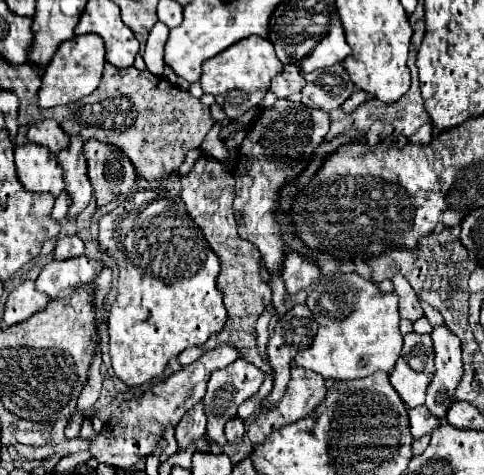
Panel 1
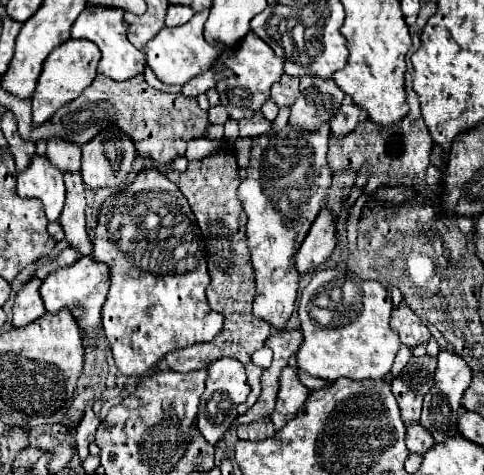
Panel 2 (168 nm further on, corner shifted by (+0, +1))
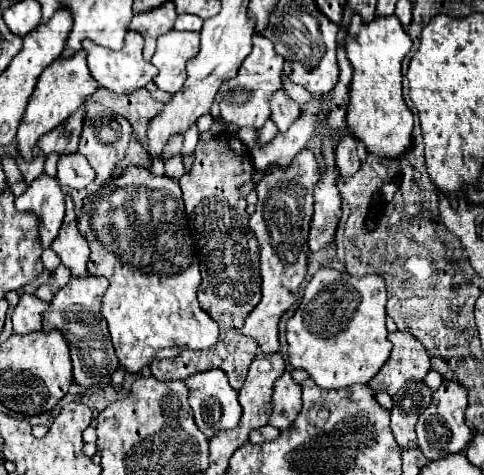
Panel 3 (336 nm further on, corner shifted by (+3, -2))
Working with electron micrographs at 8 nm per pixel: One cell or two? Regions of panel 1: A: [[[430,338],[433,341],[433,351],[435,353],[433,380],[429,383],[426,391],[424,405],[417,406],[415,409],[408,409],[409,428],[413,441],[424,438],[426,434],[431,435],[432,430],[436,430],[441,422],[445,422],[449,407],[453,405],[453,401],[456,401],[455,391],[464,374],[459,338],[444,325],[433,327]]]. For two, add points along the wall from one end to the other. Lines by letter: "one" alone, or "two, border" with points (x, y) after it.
A: two, border (424, 405), (432, 414), (440, 422)

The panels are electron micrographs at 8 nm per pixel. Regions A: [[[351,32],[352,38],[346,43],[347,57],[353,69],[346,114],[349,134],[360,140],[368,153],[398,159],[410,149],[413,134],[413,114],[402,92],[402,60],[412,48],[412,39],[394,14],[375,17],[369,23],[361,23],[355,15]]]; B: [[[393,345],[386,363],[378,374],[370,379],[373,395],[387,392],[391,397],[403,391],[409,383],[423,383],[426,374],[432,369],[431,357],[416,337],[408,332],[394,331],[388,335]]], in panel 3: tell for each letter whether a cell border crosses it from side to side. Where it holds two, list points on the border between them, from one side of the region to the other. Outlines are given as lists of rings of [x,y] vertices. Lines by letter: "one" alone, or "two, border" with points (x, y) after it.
A: one
B: one

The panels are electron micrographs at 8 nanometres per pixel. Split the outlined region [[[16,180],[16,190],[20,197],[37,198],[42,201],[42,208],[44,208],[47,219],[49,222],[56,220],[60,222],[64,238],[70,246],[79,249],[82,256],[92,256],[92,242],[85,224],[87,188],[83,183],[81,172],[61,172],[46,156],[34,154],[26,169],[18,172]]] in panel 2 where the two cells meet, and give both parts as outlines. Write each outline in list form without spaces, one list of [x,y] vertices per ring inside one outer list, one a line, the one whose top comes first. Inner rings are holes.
[[[34,154],[26,169],[18,172],[16,180],[17,194],[21,198],[37,198],[42,201],[42,208],[44,208],[49,222],[59,220],[66,200],[64,172],[61,172],[56,165],[52,165],[46,156]]]
[[[64,172],[64,182],[66,200],[58,220],[64,232],[64,238],[71,247],[79,249],[82,256],[92,256],[92,242],[85,224],[87,188],[83,183],[81,172]]]

